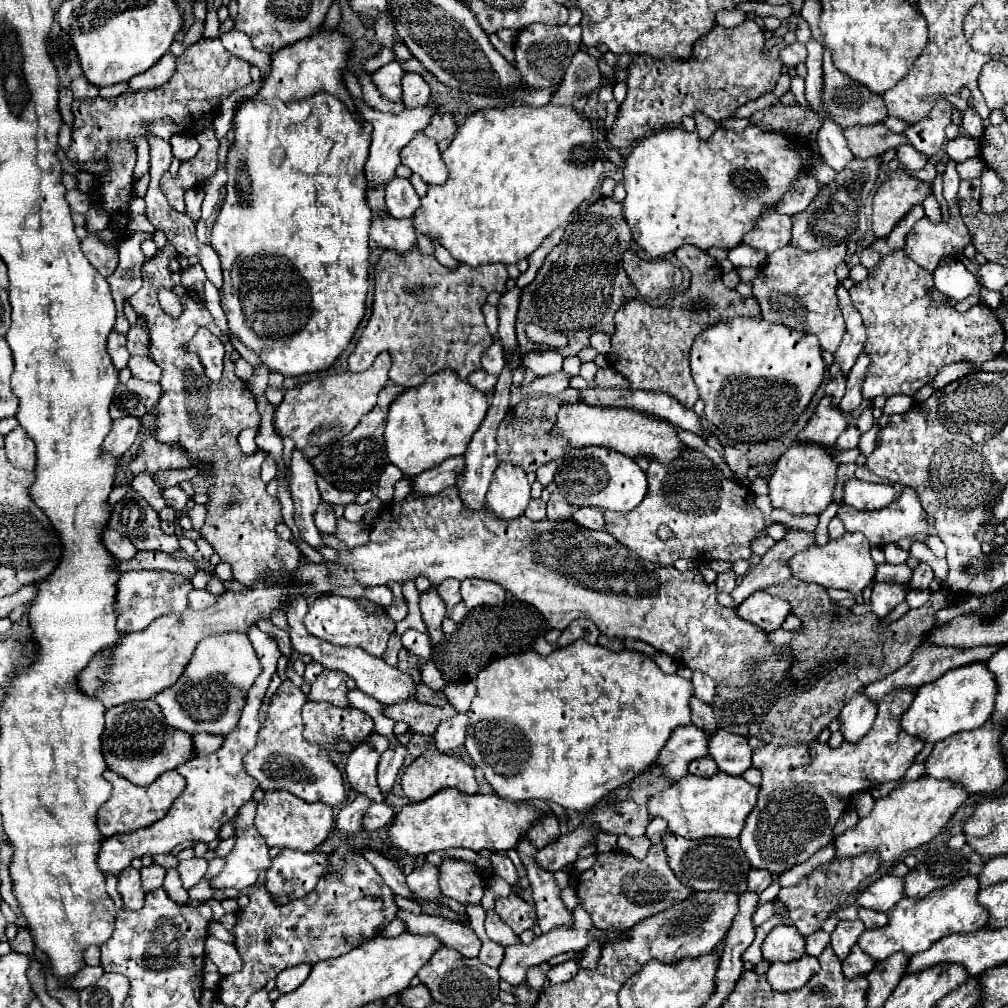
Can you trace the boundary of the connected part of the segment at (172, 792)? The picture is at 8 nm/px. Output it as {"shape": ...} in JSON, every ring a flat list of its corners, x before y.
{"shape":[[105,771,105,779,111,781,113,793,111,793,109,801,103,803,97,813,97,825,99,825,99,831,103,833,103,837,113,837,119,833,133,833,141,827,153,825,155,821,159,821,161,817,165,817,169,813,177,795,181,795,187,785,185,779,177,771,165,771,149,787,137,787,113,771]]}

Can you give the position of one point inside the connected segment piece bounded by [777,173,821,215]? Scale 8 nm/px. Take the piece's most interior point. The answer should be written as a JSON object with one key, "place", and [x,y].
{"place":[805,189]}

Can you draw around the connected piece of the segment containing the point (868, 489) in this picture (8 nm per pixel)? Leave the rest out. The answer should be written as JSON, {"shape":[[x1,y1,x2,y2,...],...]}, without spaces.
{"shape":[[849,479,843,489,843,503,859,511,875,511,891,505,895,499,893,485,875,485,861,479]]}

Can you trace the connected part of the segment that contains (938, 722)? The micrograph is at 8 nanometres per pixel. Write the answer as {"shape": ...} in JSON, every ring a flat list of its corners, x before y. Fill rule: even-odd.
{"shape":[[971,663,965,667,957,667,937,681,931,681,917,689,911,707,901,717,901,729,907,735,921,739,923,743,937,743,949,735,959,731,971,731,983,727,991,717,995,705,997,685,993,675,985,669,985,663]]}

